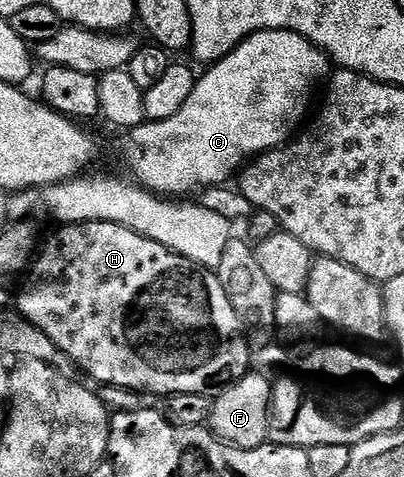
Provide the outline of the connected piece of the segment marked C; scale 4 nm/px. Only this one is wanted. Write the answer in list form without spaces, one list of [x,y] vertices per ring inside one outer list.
[[[267,29],[261,33],[250,35],[237,49],[230,51],[230,55],[226,55],[222,60],[215,62],[209,68],[212,70],[205,77],[203,74],[197,80],[190,99],[186,99],[182,111],[178,111],[178,115],[170,115],[170,119],[162,119],[161,121],[148,121],[127,134],[128,142],[124,145],[124,161],[132,168],[133,174],[131,173],[131,176],[139,184],[143,185],[145,189],[151,189],[157,195],[167,195],[172,199],[183,198],[185,196],[183,193],[192,193],[195,189],[203,191],[214,185],[225,184],[229,180],[227,177],[232,172],[235,174],[249,159],[255,159],[261,153],[269,153],[272,149],[280,148],[281,145],[285,144],[297,132],[296,124],[300,120],[303,122],[309,116],[308,104],[312,101],[312,92],[319,85],[321,88],[322,82],[329,76],[330,68],[328,69],[328,65],[330,66],[328,54],[324,50],[319,49],[312,41],[307,41],[300,33],[295,33],[289,29]]]

